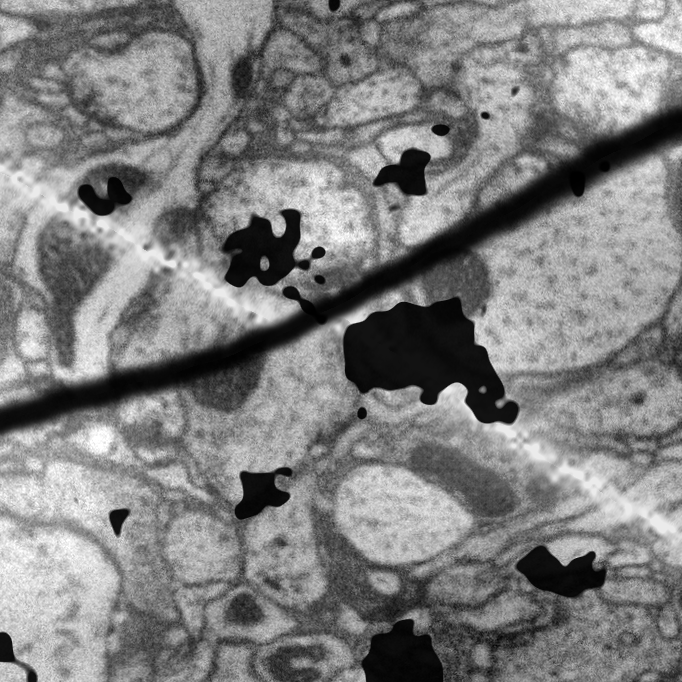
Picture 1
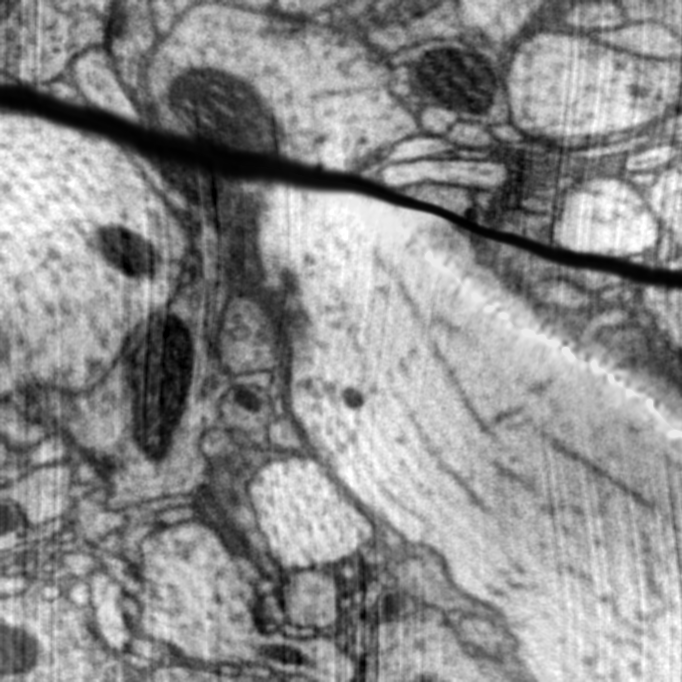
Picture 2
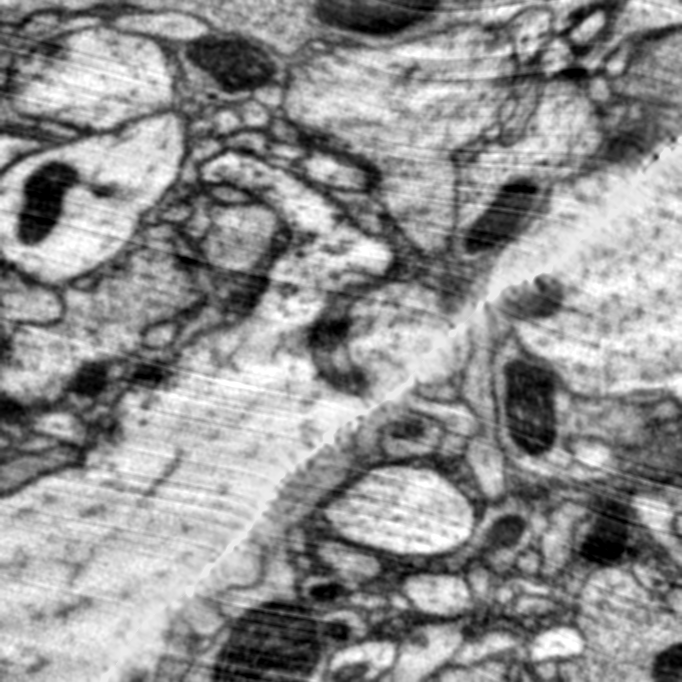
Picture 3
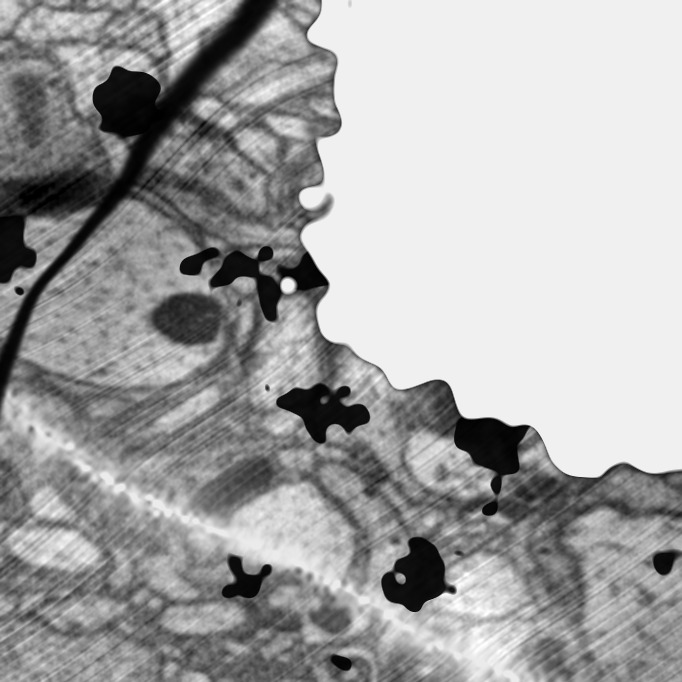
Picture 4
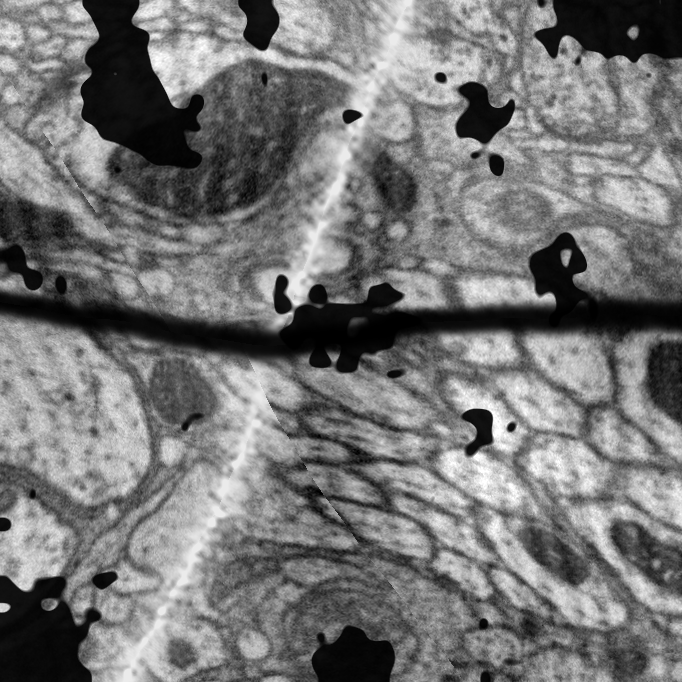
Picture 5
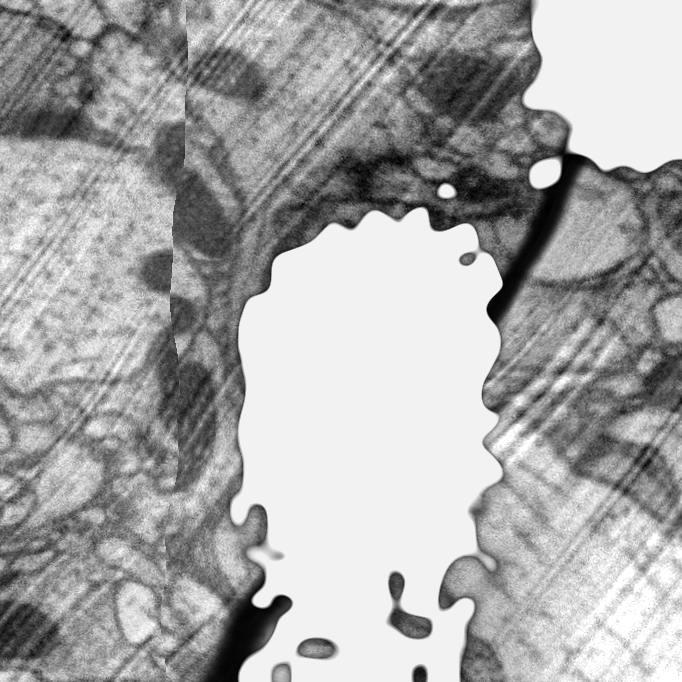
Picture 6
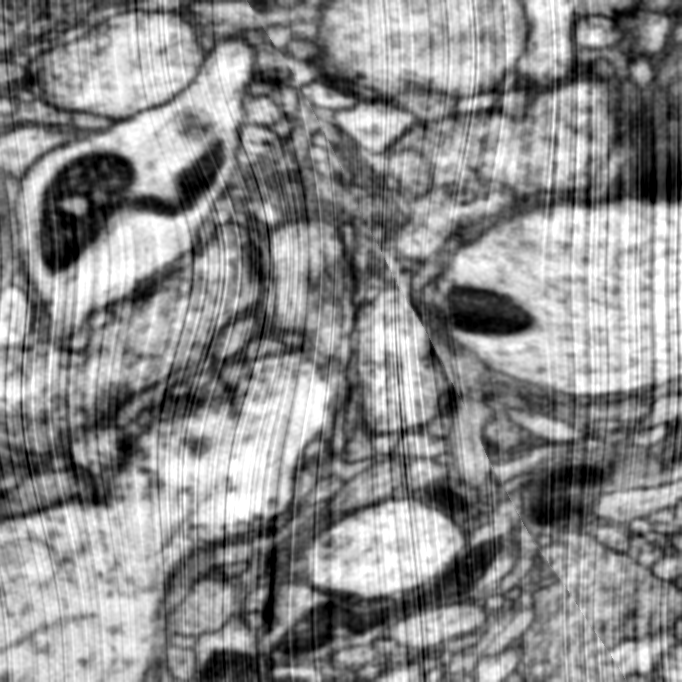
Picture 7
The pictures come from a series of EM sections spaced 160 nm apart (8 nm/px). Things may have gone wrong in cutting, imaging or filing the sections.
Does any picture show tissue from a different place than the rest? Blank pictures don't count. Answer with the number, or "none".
5

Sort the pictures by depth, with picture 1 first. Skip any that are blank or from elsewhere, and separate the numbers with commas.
1, 4, 7, 3, 6, 2

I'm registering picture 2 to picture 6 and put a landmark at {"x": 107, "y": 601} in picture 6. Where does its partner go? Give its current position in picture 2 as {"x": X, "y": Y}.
{"x": 95, "y": 614}

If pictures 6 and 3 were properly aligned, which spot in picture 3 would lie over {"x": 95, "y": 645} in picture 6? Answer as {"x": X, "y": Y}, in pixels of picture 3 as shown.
{"x": 618, "y": 678}

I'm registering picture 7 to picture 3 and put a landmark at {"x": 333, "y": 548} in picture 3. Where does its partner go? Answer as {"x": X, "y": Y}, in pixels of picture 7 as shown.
{"x": 293, "y": 599}

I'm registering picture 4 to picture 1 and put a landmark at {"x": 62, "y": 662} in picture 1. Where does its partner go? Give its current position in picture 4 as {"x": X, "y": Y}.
{"x": 664, "y": 667}

